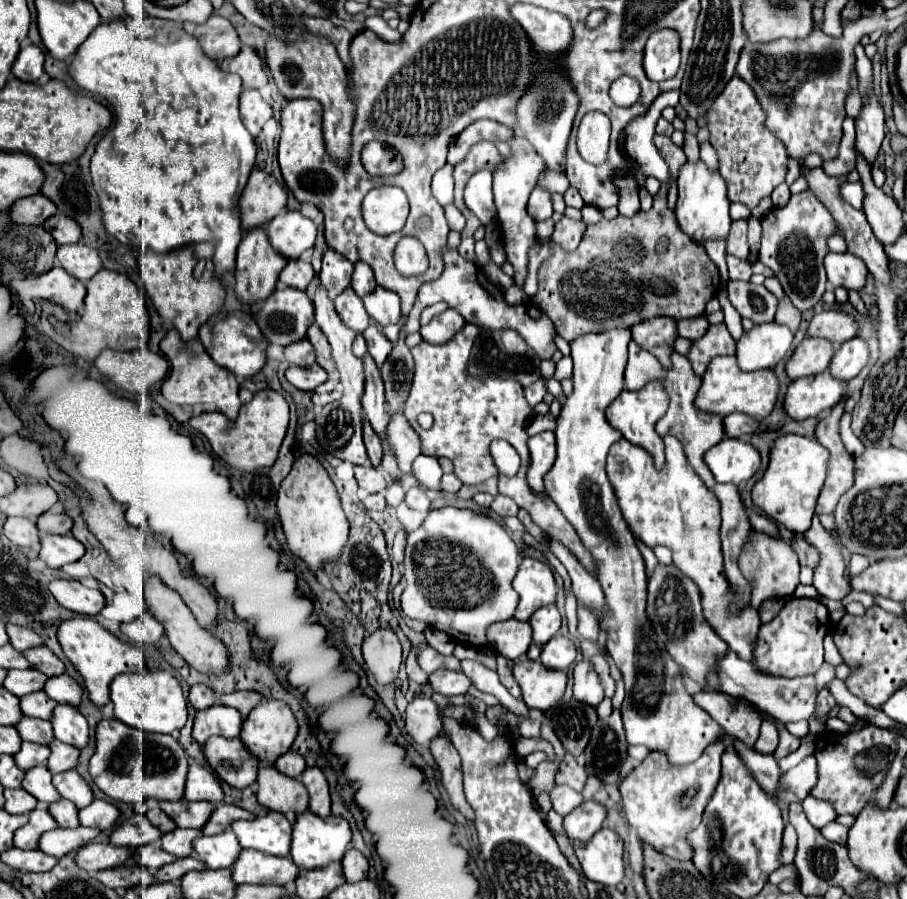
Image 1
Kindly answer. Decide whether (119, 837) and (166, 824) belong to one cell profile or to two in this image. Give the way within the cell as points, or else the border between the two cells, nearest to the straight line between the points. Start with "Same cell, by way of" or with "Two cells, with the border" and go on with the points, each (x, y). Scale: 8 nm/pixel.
Two cells, with the border (146, 815), (147, 818), (151, 821), (151, 824), (153, 824), (155, 828), (158, 828), (162, 832), (162, 834)

